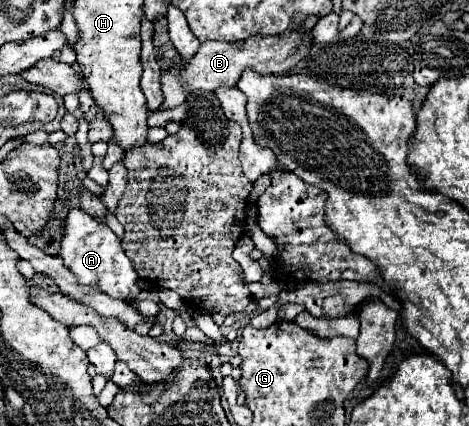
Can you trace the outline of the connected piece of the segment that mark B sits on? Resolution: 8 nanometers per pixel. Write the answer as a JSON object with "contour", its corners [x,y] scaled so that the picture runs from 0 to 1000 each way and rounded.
{"contour":[[[625,59],[625,68],[608,73],[603,82],[586,87],[539,87],[510,101],[480,101],[480,96],[437,96],[424,120],[407,134],[407,143],[390,143],[386,153],[365,153],[360,162],[343,167],[343,214],[348,214],[348,242],[343,256],[365,256],[386,242],[394,242],[399,223],[412,214],[458,214],[471,200],[501,204],[514,185],[514,167],[539,162],[544,171],[578,171],[578,176],[603,176],[625,153],[633,153],[655,124],[659,124],[663,96],[646,82],[642,59]]]}

